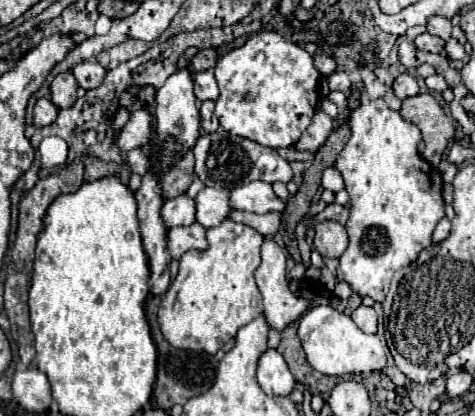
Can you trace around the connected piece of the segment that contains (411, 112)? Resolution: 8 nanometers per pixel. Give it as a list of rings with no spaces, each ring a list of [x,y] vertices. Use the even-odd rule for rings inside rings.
[[[418,94],[414,98],[402,100],[400,114],[404,116],[404,120],[420,128],[422,140],[426,144],[422,158],[428,160],[432,166],[438,166],[448,140],[454,136],[450,116],[442,110],[432,94]]]

